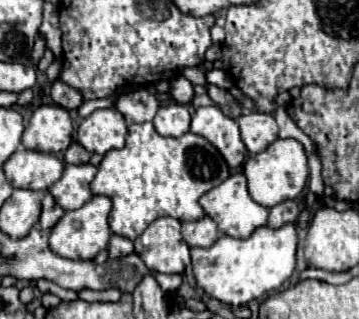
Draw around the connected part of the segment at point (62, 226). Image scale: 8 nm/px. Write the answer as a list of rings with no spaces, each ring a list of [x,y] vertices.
[[[93,197],[83,207],[75,211],[65,211],[65,215],[57,221],[57,225],[51,227],[49,247],[65,259],[95,259],[97,253],[107,247],[109,237],[111,237],[109,223],[107,223],[109,211],[111,211],[109,197]]]

